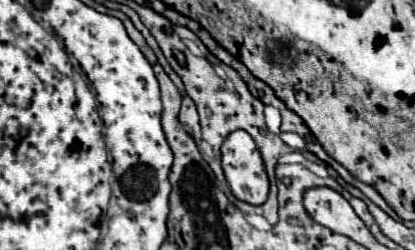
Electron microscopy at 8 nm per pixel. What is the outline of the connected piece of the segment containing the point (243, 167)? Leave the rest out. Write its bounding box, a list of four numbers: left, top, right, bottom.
[221,131,269,205]

